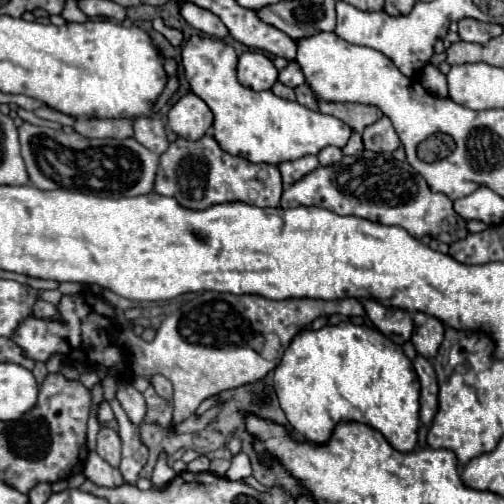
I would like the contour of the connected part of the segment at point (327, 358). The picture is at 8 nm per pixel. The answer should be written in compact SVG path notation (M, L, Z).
M339 323L319 331L305 329L285 349L273 383L287 421L311 445L325 445L341 421L355 421L381 431L397 451L417 447L421 393L417 377L403 349L375 327Z

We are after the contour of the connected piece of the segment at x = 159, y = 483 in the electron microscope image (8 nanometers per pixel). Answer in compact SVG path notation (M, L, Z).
M161 455L161 459L157 461L157 467L155 467L155 471L153 471L153 477L151 477L153 487L157 487L157 489L165 487L173 477L175 477L175 471L167 465L167 457Z

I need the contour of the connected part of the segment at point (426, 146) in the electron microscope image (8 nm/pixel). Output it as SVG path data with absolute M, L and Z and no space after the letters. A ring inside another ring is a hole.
M437 133L417 147L417 157L425 163L435 163L439 159L445 159L449 153L453 153L453 139L445 137L443 133Z

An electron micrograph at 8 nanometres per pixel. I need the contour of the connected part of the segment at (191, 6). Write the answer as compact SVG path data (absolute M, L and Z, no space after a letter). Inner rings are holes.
M179 1L179 13L181 17L195 29L213 35L213 37L227 37L229 31L225 29L225 25L221 23L221 19L217 15L213 15L211 11L197 7L195 3L187 3L187 1Z

